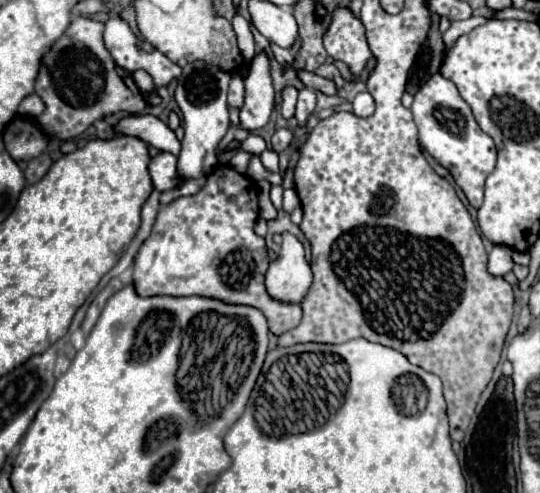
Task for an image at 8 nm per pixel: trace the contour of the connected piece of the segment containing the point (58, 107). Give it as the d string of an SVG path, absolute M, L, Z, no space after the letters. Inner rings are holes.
M72 17L72 23L68 25L68 31L64 31L64 35L42 55L34 91L46 103L46 123L38 123L44 133L66 141L66 139L78 137L96 119L100 119L104 115L118 113L118 111L126 111L126 113L138 115L138 113L144 111L146 101L142 99L142 93L138 91L138 87L132 81L130 73L116 65L116 61L112 59L112 55L104 47L102 33L104 33L104 23L98 23L94 19L88 19L88 17Z

